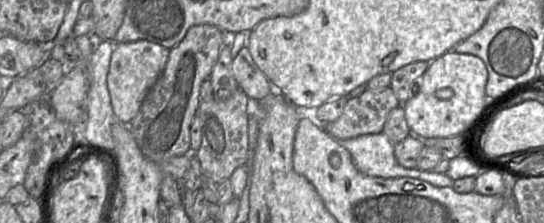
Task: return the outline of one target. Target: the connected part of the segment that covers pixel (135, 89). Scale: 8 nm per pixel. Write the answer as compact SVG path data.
M147 40L117 43L112 52L107 87L116 121L129 124L138 113L148 91L162 74L170 49Z

